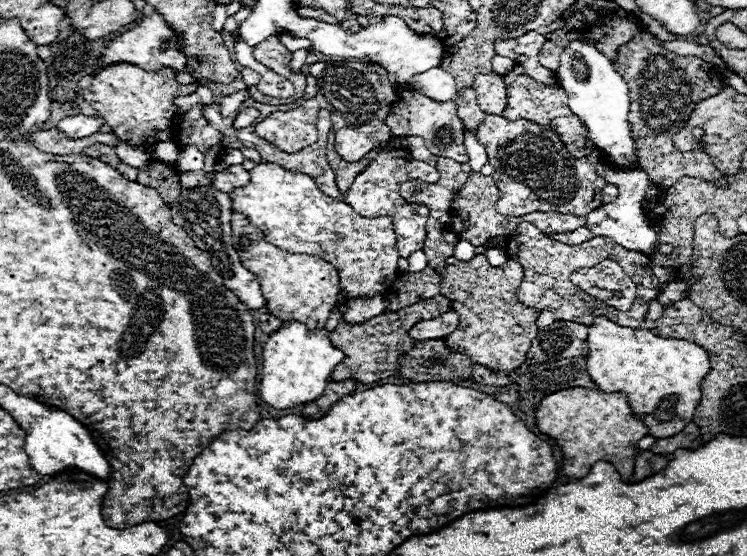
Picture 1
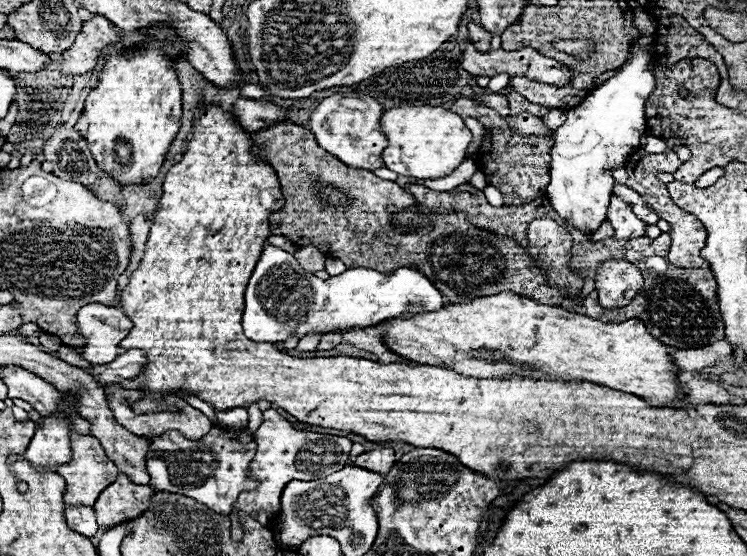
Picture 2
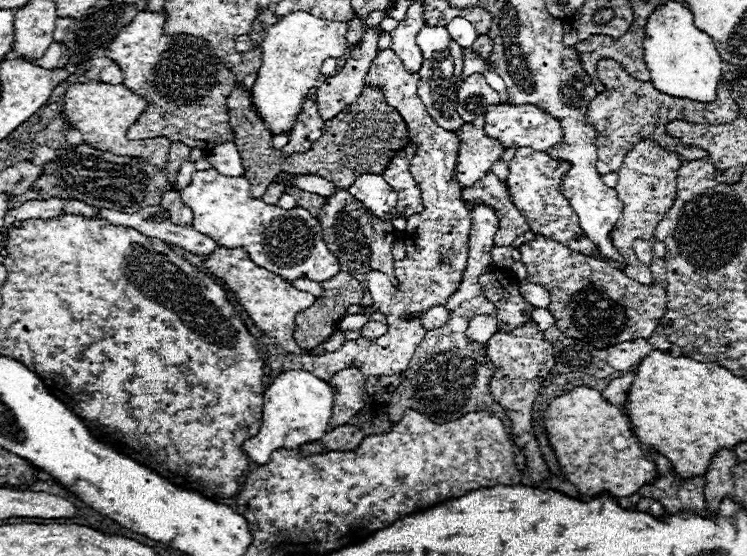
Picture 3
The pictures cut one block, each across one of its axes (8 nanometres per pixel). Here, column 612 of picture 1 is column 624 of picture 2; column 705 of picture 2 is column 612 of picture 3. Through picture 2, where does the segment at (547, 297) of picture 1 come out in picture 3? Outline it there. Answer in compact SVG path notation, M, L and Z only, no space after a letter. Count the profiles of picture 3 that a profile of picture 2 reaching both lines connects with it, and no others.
M536 236L534 242L522 244L518 252L528 272L526 280L550 292L548 310L556 318L558 330L598 350L628 340L650 338L660 318L666 314L666 288L658 280L644 286L612 268L608 262L582 256L546 236Z

